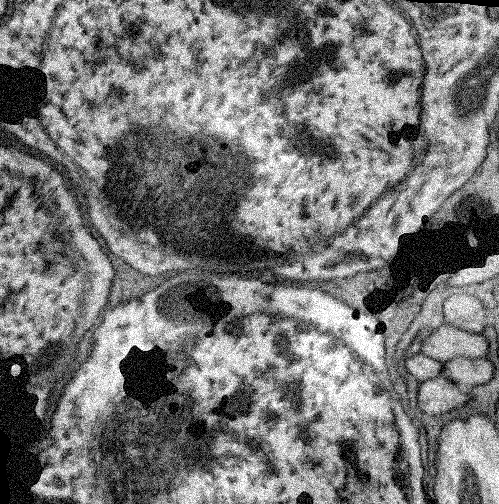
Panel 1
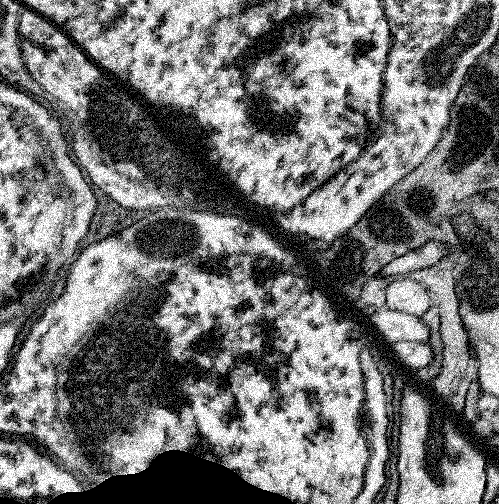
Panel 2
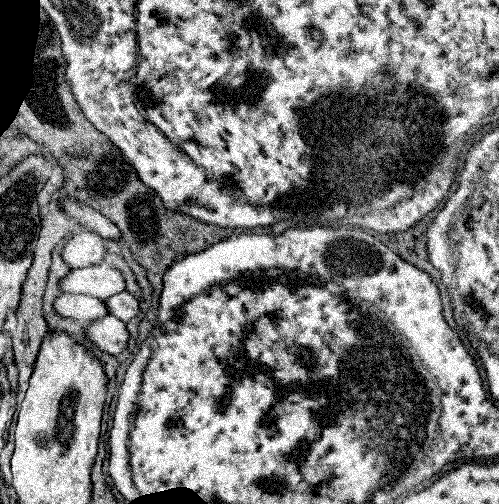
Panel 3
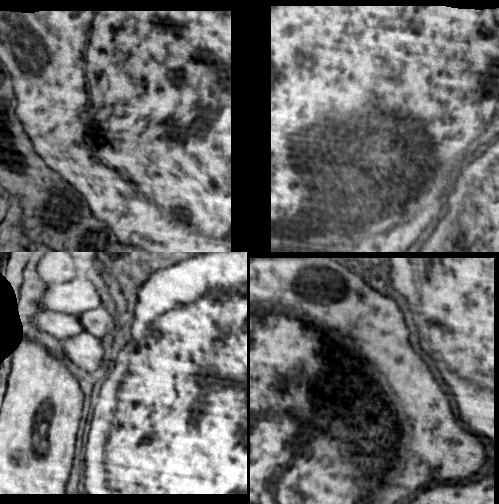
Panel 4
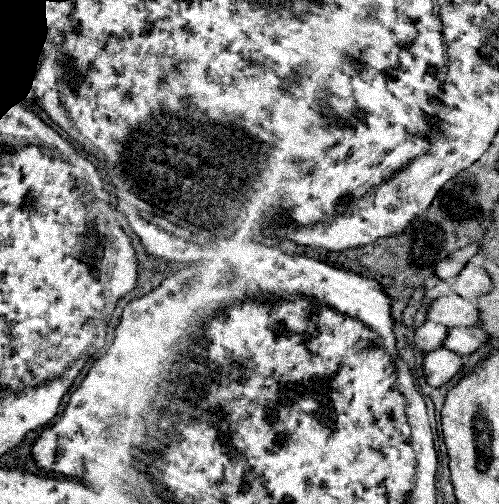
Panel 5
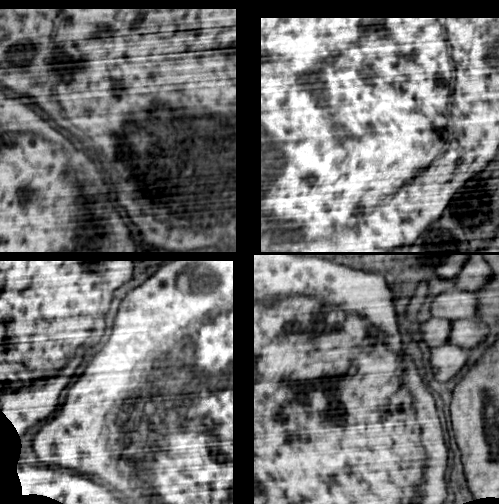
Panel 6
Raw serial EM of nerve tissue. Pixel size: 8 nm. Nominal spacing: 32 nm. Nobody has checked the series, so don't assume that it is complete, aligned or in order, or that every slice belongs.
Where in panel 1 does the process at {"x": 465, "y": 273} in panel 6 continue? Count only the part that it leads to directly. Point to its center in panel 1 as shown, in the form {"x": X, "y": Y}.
{"x": 463, "y": 311}

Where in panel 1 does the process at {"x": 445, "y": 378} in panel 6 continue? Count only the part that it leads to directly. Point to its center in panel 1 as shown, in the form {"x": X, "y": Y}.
{"x": 438, "y": 396}

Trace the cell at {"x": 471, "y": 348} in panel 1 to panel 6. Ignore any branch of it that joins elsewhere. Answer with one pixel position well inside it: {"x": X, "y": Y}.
{"x": 454, "y": 305}

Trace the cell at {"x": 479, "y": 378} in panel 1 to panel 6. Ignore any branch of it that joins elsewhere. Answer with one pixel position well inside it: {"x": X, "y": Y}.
{"x": 467, "y": 333}

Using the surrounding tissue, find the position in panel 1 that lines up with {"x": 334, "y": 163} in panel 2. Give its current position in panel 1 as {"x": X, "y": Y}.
{"x": 381, "y": 183}

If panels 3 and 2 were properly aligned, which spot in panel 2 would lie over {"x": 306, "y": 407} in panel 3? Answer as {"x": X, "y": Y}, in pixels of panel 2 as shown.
{"x": 196, "y": 394}

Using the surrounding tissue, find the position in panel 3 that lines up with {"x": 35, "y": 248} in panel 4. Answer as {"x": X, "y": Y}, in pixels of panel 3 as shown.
{"x": 81, "y": 210}

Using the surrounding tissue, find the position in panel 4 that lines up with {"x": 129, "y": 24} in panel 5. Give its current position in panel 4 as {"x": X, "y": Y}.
{"x": 434, "y": 25}

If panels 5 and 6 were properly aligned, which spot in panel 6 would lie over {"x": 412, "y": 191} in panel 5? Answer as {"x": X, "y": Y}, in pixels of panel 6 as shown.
{"x": 422, "y": 202}

